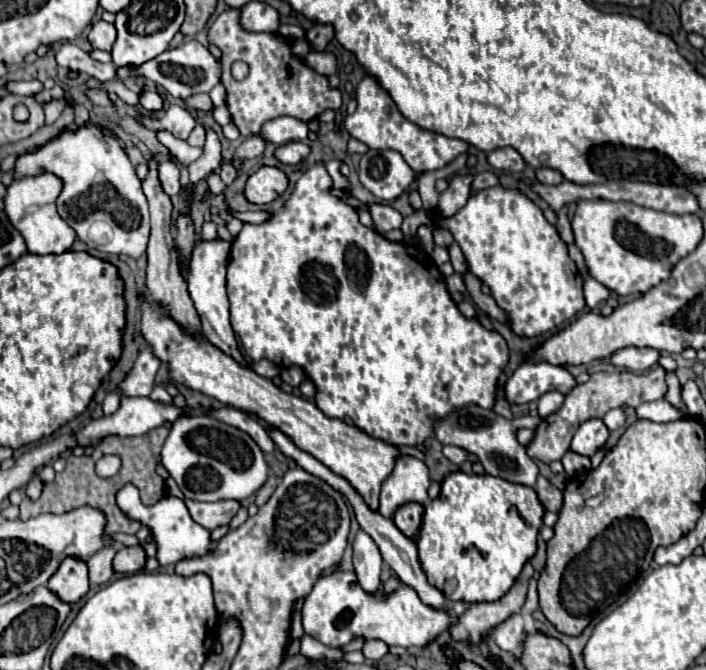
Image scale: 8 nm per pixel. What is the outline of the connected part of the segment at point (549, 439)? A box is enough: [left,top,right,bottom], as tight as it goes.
[528,366,666,464]

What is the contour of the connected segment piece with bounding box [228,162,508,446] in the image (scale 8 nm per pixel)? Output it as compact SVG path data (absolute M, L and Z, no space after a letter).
M316 162L312 168L306 170L306 174L302 174L302 176L298 178L298 182L294 184L294 190L292 190L290 198L284 202L284 206L280 206L278 210L272 210L272 218L268 218L268 220L262 222L262 224L246 224L246 222L244 222L240 234L234 238L232 248L230 248L230 260L228 260L230 324L232 324L232 330L234 330L234 332L238 334L238 338L240 338L240 344L242 344L242 348L244 348L244 354L246 354L252 362L258 362L258 360L266 358L266 360L270 360L270 362L274 362L274 364L278 364L278 366L282 366L282 368L292 366L292 364L302 366L302 368L306 370L306 374L310 376L310 380L316 384L316 390L318 390L318 394L320 394L320 404L318 404L318 408L320 408L326 416L330 416L330 418L340 418L340 420L350 418L350 420L354 422L356 428L360 428L360 430L366 432L368 436L372 436L372 438L376 438L376 440L382 440L382 442L386 442L386 444L392 444L392 446L400 446L400 444L404 444L404 446L416 446L416 444L422 444L426 438L432 438L432 418L434 418L434 416L446 416L446 414L450 414L454 408L460 408L460 406L466 406L466 404L478 404L478 406L482 406L482 408L492 408L492 406L494 406L494 398L496 398L498 376L500 376L500 372L502 372L502 370L506 368L506 364L508 364L508 346L506 346L506 340L504 340L498 332L488 332L476 318L474 318L474 320L468 320L468 318L464 318L464 316L460 314L458 306L452 302L452 298L450 298L450 294L448 294L448 290L446 290L446 282L444 282L442 274L438 272L436 264L432 262L432 258L430 258L426 252L422 252L418 246L412 246L412 244L406 244L406 242L388 242L388 240L382 238L378 232L374 232L374 230L366 228L364 224L360 224L358 212L356 212L352 206L348 206L344 200L340 200L338 196L334 196L334 194L330 192L332 185L332 178L330 178L328 172L326 172L326 164L324 164L324 162Z

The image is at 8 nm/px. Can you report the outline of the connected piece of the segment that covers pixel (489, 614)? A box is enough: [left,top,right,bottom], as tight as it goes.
[450,562,534,642]

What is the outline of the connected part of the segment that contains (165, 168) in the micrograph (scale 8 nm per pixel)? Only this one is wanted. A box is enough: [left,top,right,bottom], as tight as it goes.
[160,160,180,198]

